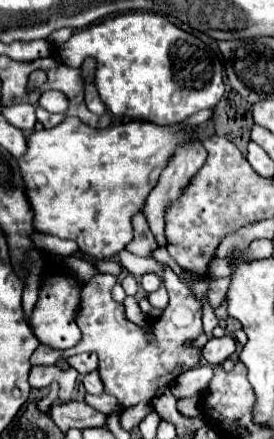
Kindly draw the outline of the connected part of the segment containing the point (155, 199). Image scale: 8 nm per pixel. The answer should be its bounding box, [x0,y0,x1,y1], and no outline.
[145,141,205,247]

